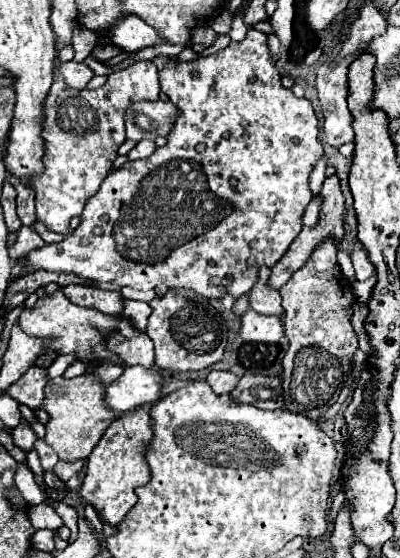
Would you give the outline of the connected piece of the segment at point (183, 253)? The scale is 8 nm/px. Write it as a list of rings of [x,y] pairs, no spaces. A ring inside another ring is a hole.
[[[253,27],[249,29],[249,33],[243,41],[229,43],[223,51],[217,51],[213,55],[207,55],[207,57],[201,57],[195,61],[187,61],[187,63],[171,63],[167,57],[157,57],[157,59],[153,59],[153,63],[157,63],[157,67],[159,67],[161,89],[167,93],[169,101],[181,109],[181,115],[175,121],[175,127],[167,137],[167,145],[157,147],[157,151],[151,157],[139,159],[139,161],[129,161],[121,169],[113,171],[113,175],[107,175],[107,179],[101,183],[101,189],[87,203],[87,207],[81,215],[81,225],[71,233],[71,237],[65,237],[61,243],[45,245],[41,249],[31,251],[31,255],[21,265],[25,267],[27,273],[33,269],[35,271],[37,269],[63,271],[63,273],[75,273],[75,275],[87,277],[91,281],[115,281],[119,285],[129,285],[129,287],[141,289],[141,291],[149,291],[159,285],[167,285],[169,289],[177,289],[177,287],[191,289],[207,299],[225,297],[227,293],[233,297],[241,297],[241,293],[249,293],[251,287],[257,283],[259,267],[263,267],[263,265],[273,267],[285,255],[285,251],[289,249],[289,245],[293,243],[293,239],[299,235],[299,231],[303,227],[303,211],[315,197],[309,189],[309,175],[315,169],[315,163],[323,157],[323,145],[319,143],[317,115],[307,99],[295,97],[291,89],[285,89],[281,85],[281,75],[275,69],[273,57],[269,53],[267,33],[261,33]],[[201,167],[203,167],[205,183],[207,183],[209,191],[215,197],[231,203],[233,205],[231,209],[211,209],[211,203],[179,203],[179,197],[183,201],[191,201],[191,199],[195,201],[195,197],[207,197],[207,193],[201,193]]]

